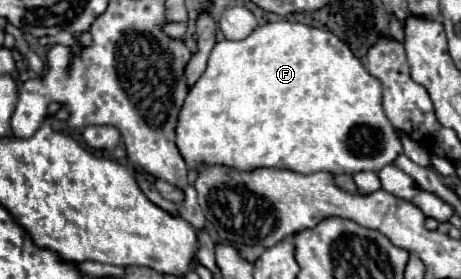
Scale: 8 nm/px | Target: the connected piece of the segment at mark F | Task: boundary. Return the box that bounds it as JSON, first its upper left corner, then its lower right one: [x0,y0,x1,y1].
[177,20,403,174]

